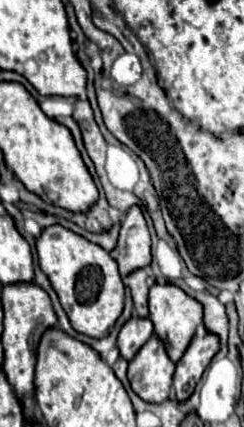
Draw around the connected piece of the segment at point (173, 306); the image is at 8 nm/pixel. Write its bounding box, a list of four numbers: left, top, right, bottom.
[149,283,203,363]

